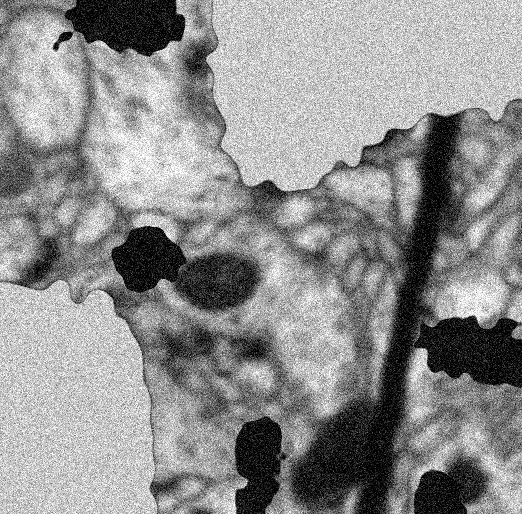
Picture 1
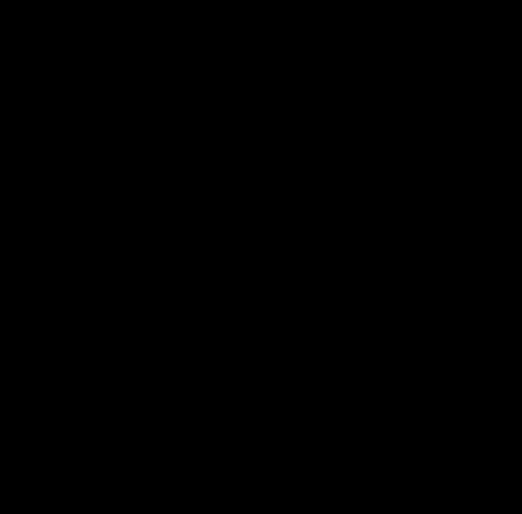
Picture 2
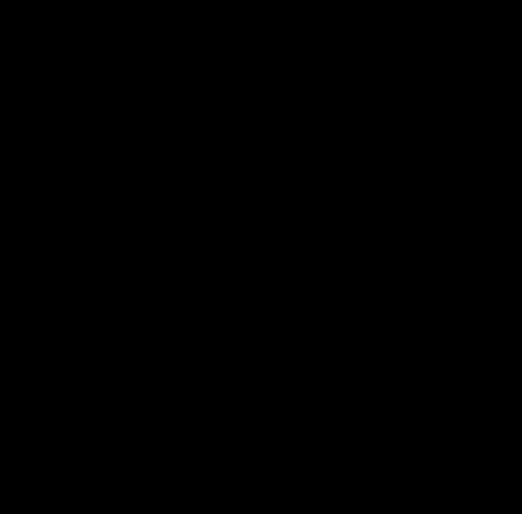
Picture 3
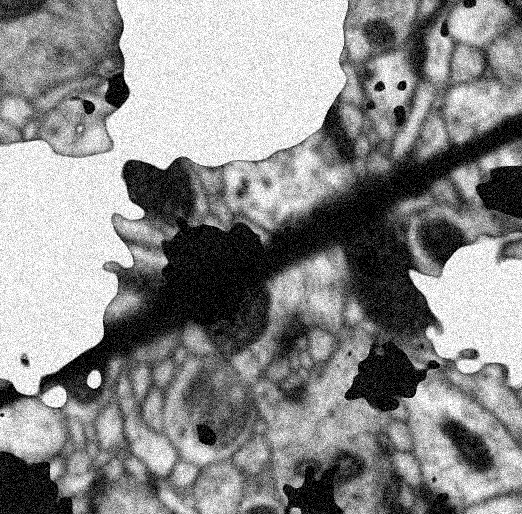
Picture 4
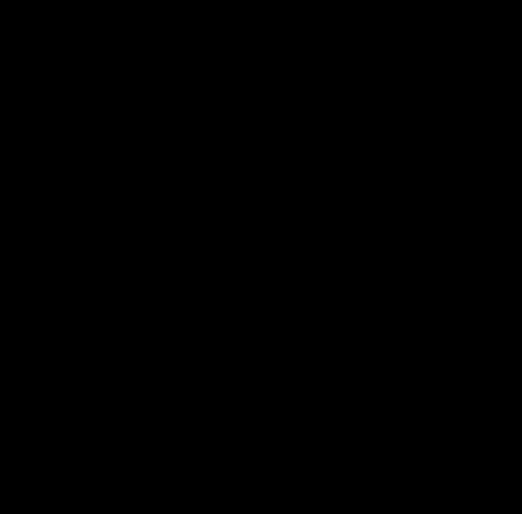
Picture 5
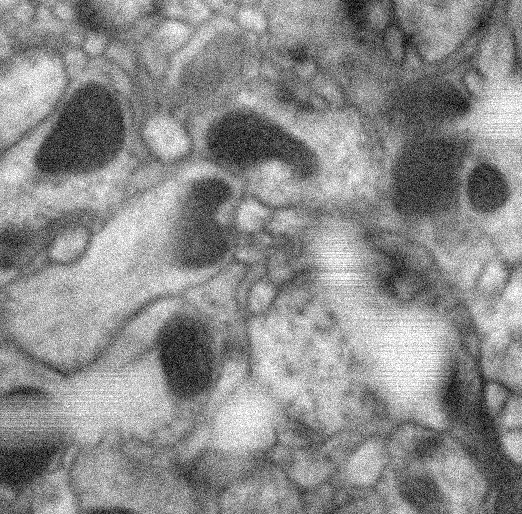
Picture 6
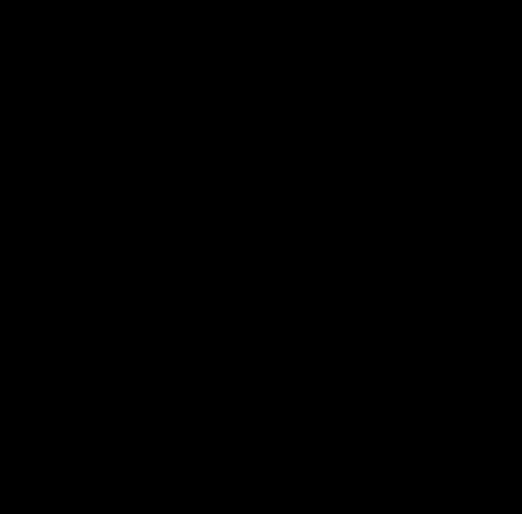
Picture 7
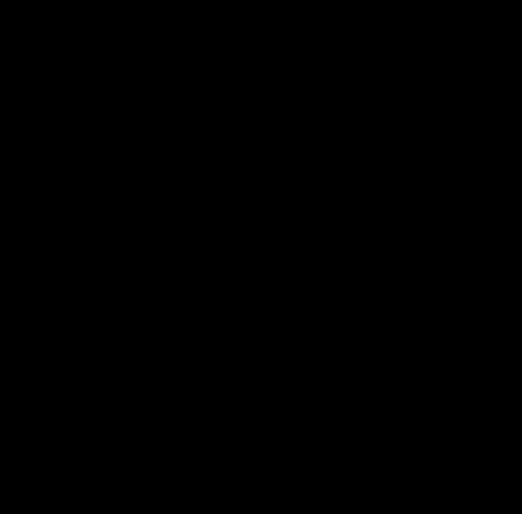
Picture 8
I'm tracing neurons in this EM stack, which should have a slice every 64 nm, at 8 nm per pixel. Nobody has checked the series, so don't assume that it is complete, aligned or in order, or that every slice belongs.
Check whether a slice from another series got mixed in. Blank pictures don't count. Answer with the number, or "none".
none

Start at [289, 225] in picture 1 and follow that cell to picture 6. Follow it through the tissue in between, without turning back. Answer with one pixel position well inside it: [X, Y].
[250, 217]

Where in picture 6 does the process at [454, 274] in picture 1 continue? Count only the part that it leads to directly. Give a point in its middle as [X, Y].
[432, 410]

